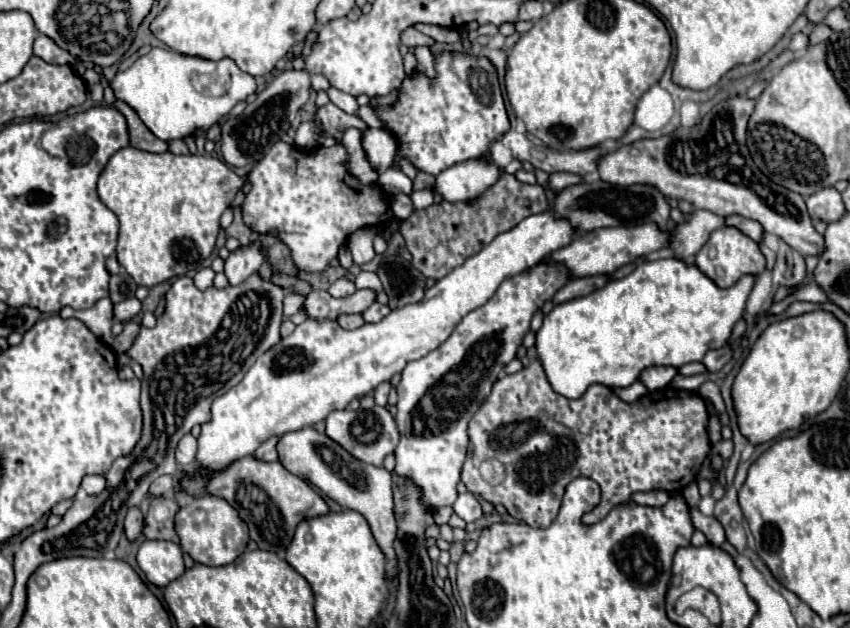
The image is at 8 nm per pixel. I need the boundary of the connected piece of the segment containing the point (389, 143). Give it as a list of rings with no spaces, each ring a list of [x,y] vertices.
[[[366,128],[362,132],[362,148],[372,164],[372,168],[382,174],[384,170],[390,168],[392,160],[394,160],[394,150],[396,150],[396,142],[390,138],[390,134],[386,134],[384,130],[378,128]]]

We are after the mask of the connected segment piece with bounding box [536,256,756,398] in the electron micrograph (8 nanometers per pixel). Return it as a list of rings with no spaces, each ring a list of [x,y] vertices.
[[[670,256],[654,262],[644,260],[628,276],[610,280],[604,288],[594,290],[588,296],[554,306],[552,312],[544,316],[542,328],[536,332],[538,358],[542,360],[554,390],[566,398],[580,398],[590,384],[604,384],[608,388],[630,386],[648,366],[674,366],[678,369],[688,362],[702,360],[712,348],[722,348],[728,342],[734,324],[744,314],[754,282],[756,276],[746,274],[742,276],[742,282],[736,282],[724,290],[718,288],[704,272],[700,272],[698,266],[686,264],[680,258]]]

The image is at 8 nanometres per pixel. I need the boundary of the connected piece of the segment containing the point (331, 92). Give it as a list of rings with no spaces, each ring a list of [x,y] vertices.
[[[330,86],[330,88],[328,88],[328,98],[330,98],[338,108],[346,110],[348,114],[354,114],[356,108],[358,108],[356,98],[350,96],[350,94],[346,94],[346,92],[342,92],[342,90],[338,90],[338,88],[332,88],[332,86]]]

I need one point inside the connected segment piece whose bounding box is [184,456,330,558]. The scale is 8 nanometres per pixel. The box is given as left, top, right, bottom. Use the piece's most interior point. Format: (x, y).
(272, 501)

